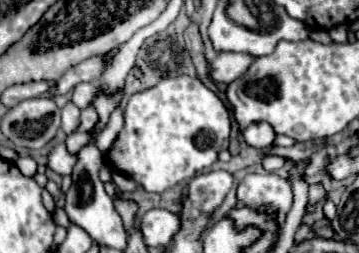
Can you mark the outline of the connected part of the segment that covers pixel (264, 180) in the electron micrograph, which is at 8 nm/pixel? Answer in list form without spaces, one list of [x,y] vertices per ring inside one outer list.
[[[247,174],[237,186],[237,208],[249,206],[257,212],[275,214],[277,226],[283,226],[293,204],[289,180],[277,174]]]

